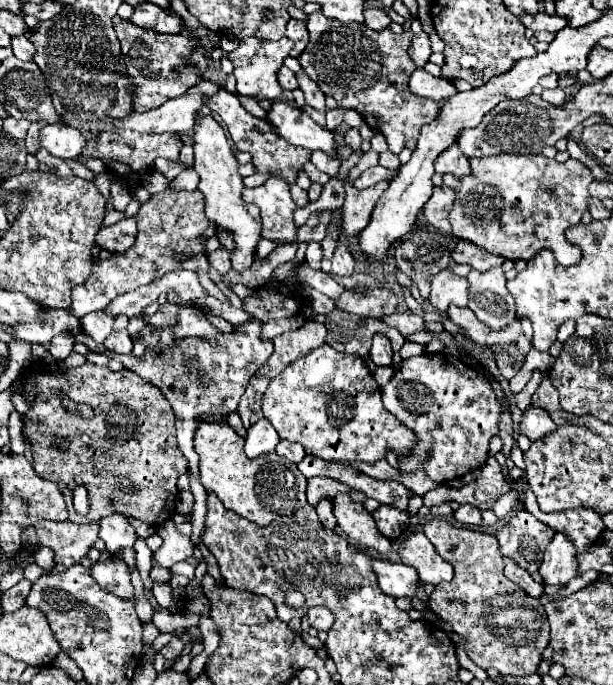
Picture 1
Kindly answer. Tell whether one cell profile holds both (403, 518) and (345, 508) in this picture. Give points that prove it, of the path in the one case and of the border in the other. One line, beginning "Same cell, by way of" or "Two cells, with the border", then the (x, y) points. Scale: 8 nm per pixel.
Two cells, with the border (372, 513), (373, 519), (375, 519), (375, 521), (377, 522), (377, 527), (385, 534), (385, 537), (388, 537), (390, 540), (392, 540)

